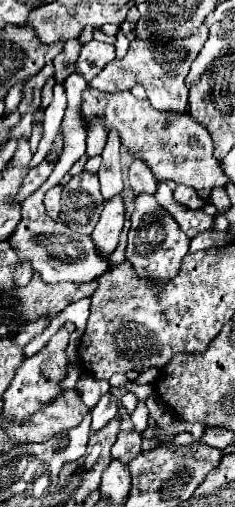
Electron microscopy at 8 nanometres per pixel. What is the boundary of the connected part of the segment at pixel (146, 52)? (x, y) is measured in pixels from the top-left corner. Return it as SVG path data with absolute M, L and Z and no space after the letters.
M203 23L195 34L191 34L191 38L177 38L173 42L153 42L153 40L133 38L127 54L121 60L109 62L89 82L89 86L101 92L119 92L119 90L131 90L135 84L141 84L147 90L147 98L155 110L185 114L189 110L189 102L187 102L189 88L185 84L185 78L208 35L209 28Z

